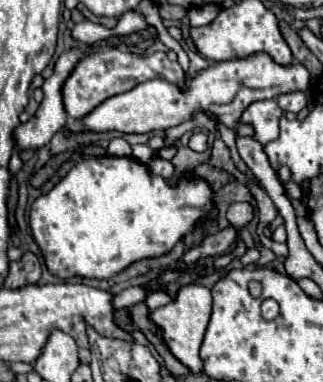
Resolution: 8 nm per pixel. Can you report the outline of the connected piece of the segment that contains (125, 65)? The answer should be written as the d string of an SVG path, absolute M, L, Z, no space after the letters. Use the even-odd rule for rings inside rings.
M103 47L99 51L93 51L89 55L85 55L75 69L71 71L71 75L67 77L67 81L63 83L63 105L69 117L73 119L83 119L85 115L89 115L97 105L101 105L105 99L125 93L129 89L133 89L135 85L147 81L147 79L165 79L177 85L183 85L185 81L185 73L179 67L177 61L169 61L165 53L153 53L151 57L139 57L133 53L123 53L115 47Z

